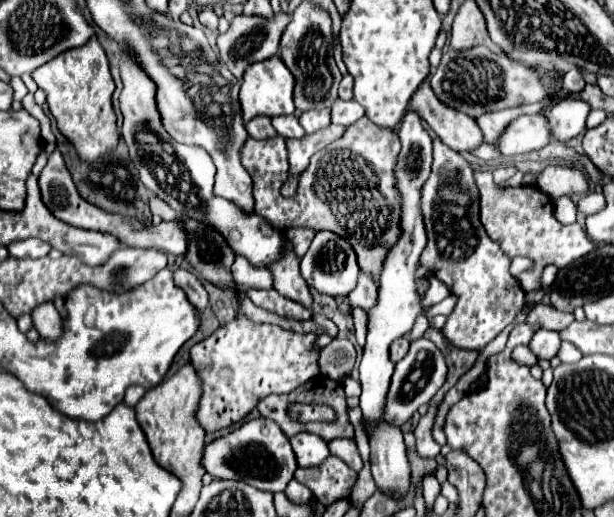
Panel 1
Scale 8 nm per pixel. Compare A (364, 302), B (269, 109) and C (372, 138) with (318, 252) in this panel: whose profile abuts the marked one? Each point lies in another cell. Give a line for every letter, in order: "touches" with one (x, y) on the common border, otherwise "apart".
A: touches (356, 284)
B: apart
C: touches (347, 241)

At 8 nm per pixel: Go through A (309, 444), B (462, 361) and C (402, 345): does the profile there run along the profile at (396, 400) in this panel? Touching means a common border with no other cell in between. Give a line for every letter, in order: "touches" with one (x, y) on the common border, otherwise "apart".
A: apart
B: touches (444, 362)
C: touches (405, 354)

